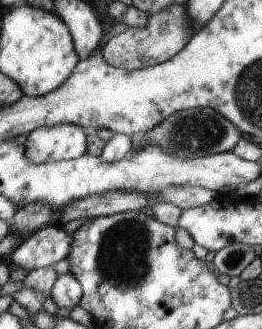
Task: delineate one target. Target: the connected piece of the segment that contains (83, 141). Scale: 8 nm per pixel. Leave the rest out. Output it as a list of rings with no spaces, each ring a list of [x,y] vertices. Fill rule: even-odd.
[[[71,123],[37,127],[27,134],[26,155],[31,163],[71,160],[87,152],[88,130]]]

